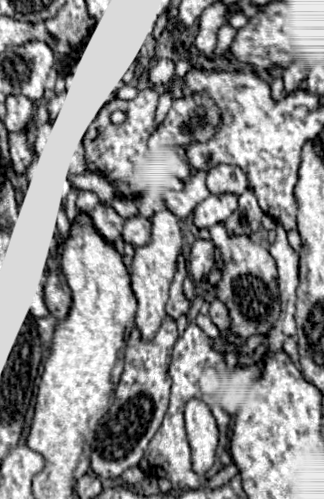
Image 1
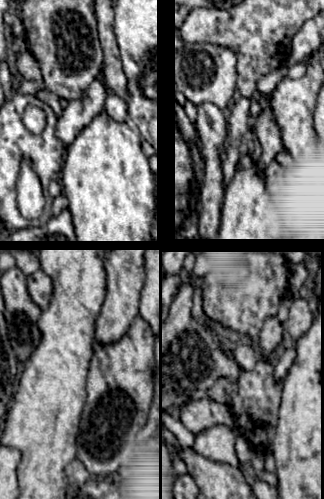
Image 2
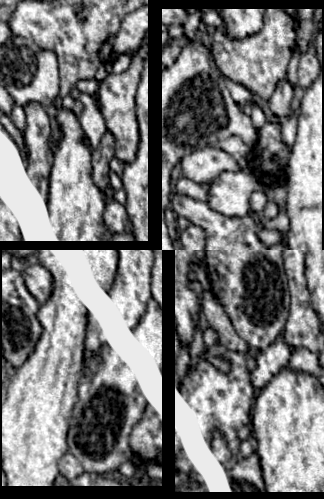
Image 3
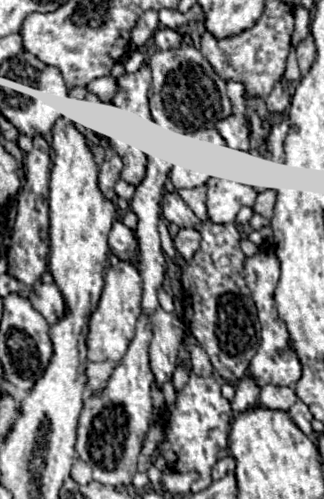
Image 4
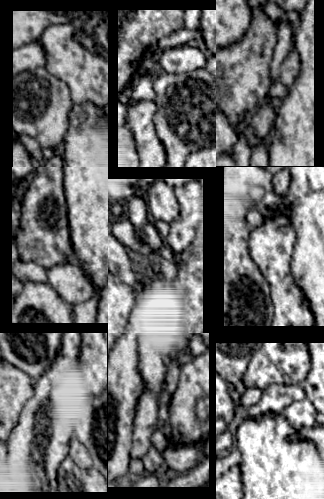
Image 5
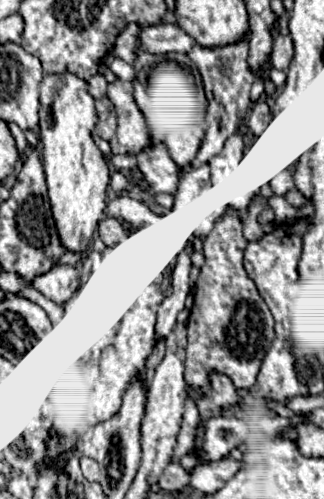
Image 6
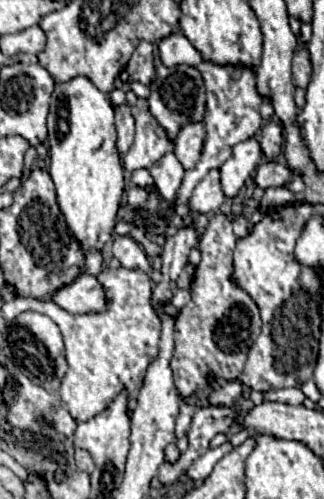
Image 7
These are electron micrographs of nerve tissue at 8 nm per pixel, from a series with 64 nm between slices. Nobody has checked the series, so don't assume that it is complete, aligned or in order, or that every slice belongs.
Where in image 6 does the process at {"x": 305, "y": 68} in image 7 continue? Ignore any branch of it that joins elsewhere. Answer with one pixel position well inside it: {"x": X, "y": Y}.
{"x": 283, "y": 48}

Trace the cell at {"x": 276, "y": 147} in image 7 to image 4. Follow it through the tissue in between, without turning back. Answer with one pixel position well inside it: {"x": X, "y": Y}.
{"x": 279, "y": 102}

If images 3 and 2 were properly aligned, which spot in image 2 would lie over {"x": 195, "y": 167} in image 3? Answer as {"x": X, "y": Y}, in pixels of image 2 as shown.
{"x": 189, "y": 413}

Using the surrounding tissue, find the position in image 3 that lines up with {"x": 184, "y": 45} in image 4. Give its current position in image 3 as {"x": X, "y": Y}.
{"x": 192, "y": 53}

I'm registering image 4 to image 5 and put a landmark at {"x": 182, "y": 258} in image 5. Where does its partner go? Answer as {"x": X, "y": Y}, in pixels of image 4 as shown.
{"x": 190, "y": 259}

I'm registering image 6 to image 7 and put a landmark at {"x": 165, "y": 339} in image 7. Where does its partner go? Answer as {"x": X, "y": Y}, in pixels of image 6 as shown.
{"x": 174, "y": 348}

